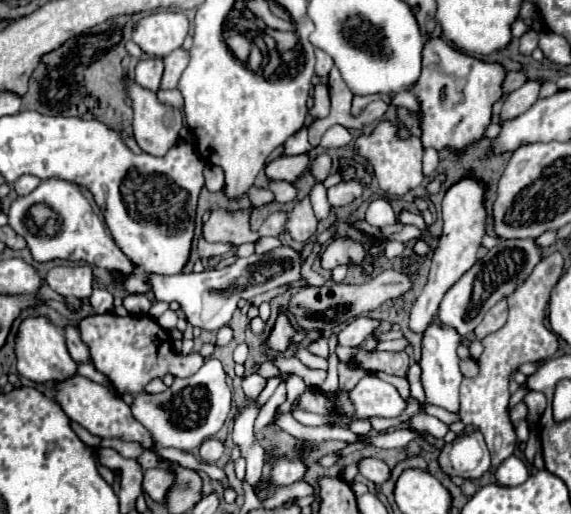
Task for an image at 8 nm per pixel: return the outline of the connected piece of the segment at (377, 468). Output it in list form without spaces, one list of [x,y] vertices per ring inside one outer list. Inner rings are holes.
[[[361,458],[361,460],[359,460],[359,472],[361,472],[365,478],[373,480],[373,482],[379,480],[379,484],[381,484],[381,482],[385,482],[387,476],[389,476],[389,466],[387,466],[385,462],[377,460],[377,458],[371,458],[371,460]]]

